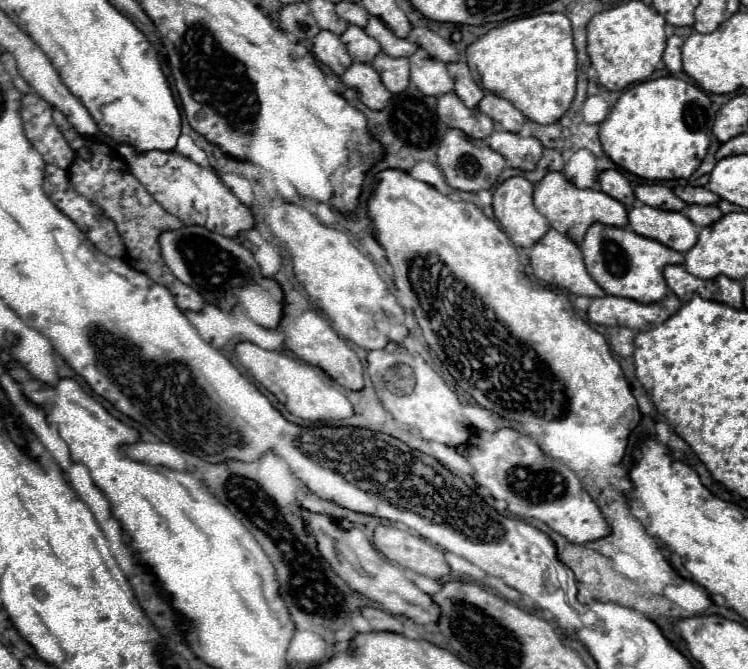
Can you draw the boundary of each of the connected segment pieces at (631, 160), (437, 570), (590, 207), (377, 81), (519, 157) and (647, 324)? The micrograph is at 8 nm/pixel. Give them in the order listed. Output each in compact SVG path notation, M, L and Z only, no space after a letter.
M663 76L657 80L645 80L621 94L609 112L607 120L599 126L599 140L605 154L627 172L645 178L645 180L675 180L689 178L699 164L703 162L709 142L711 142L711 126L715 120L715 106L707 98L707 94L691 82L685 82L675 76Z
M379 524L375 528L373 544L389 560L435 580L441 580L449 574L449 564L439 548L425 542L421 536L415 536L407 530Z
M549 172L535 186L533 200L535 200L535 208L549 220L551 228L555 228L557 232L561 232L563 236L567 236L569 240L573 240L577 244L583 242L585 232L593 222L599 222L605 226L617 226L617 228L627 226L627 208L621 202L607 196L605 192L597 192L591 188L579 190L561 172Z
M353 62L349 70L341 76L341 80L347 88L357 90L361 102L371 110L383 110L391 98L391 92L387 92L387 88L383 86L379 74L371 68L371 64Z
M497 130L485 142L491 150L505 156L513 168L519 168L523 172L535 170L537 162L541 160L541 154L543 154L543 144L533 136L523 138L513 132Z
M671 292L667 294L667 298L655 304L641 304L619 296L603 296L603 298L593 298L587 310L587 318L590 324L647 330L655 328L653 324L663 324L663 320L667 320L667 316L673 316L679 308L681 302Z

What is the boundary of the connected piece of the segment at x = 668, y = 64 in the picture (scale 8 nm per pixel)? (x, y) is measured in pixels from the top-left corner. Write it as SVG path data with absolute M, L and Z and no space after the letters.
M671 36L667 40L667 48L665 48L665 54L663 54L663 62L665 62L665 68L671 74L681 72L681 46L683 46L683 38L679 38L679 36Z

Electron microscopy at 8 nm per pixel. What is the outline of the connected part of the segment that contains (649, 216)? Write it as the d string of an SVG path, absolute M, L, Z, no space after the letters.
M637 204L629 212L629 228L639 236L657 240L677 252L687 252L697 244L699 228L683 212L667 212Z

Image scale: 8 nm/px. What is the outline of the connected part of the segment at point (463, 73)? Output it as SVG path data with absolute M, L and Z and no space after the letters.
M465 62L447 64L447 70L451 72L451 78L455 80L455 94L463 100L463 104L467 108L477 108L477 104L485 96L485 92L471 78L471 72L469 72L467 64Z

